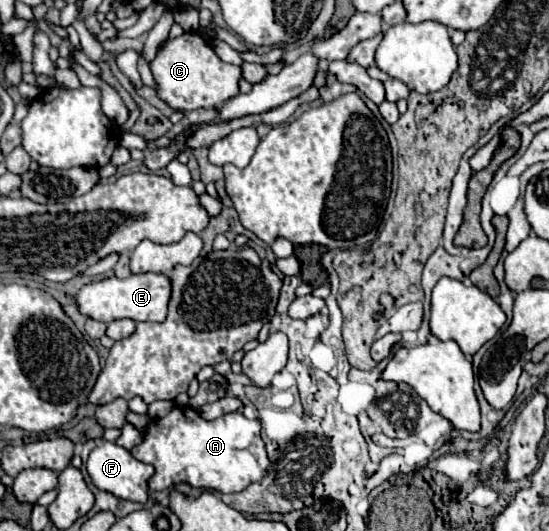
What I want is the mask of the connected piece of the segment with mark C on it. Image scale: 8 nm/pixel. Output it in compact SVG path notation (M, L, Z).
M183 33L167 41L165 49L157 53L155 61L151 63L153 77L157 81L157 95L167 101L177 111L199 109L199 107L219 107L227 97L235 97L239 89L239 79L243 77L241 67L229 65L217 57L213 45L201 33Z

